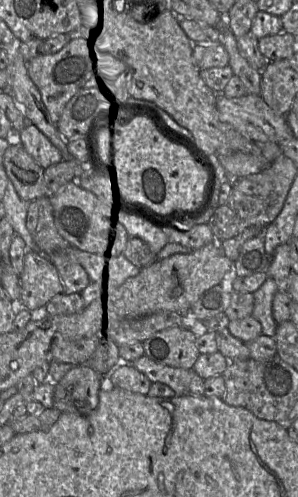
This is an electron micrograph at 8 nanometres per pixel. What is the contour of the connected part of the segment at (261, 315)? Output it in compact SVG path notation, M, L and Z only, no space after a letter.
M268 275L262 286L253 293L254 309L252 315L261 323L262 334L273 338L278 324L273 317L272 303L275 293L280 288L282 288L282 285Z

